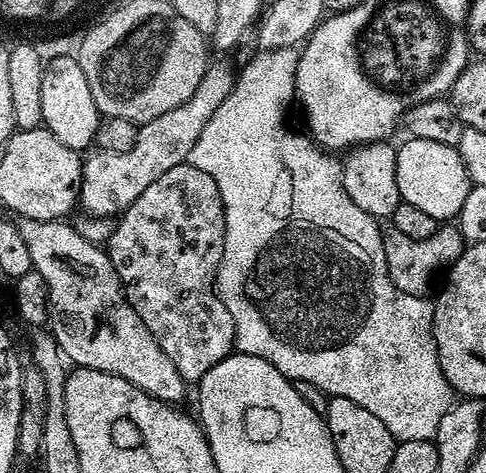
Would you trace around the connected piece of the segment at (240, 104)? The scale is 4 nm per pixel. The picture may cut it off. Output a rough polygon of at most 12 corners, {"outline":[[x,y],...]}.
{"outline":[[287,49],[190,158],[217,181],[235,346],[399,443],[457,393],[432,300],[287,124]]}

